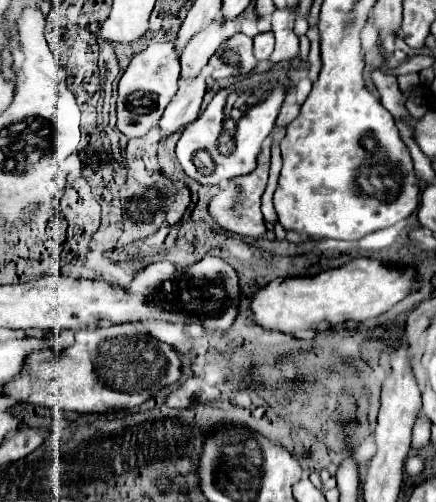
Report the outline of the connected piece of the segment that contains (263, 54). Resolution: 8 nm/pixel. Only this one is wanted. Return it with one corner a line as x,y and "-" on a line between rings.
264,32
264,34
258,34
254,38
254,56
256,56
256,60
268,60
272,50
274,50
274,34
272,32

